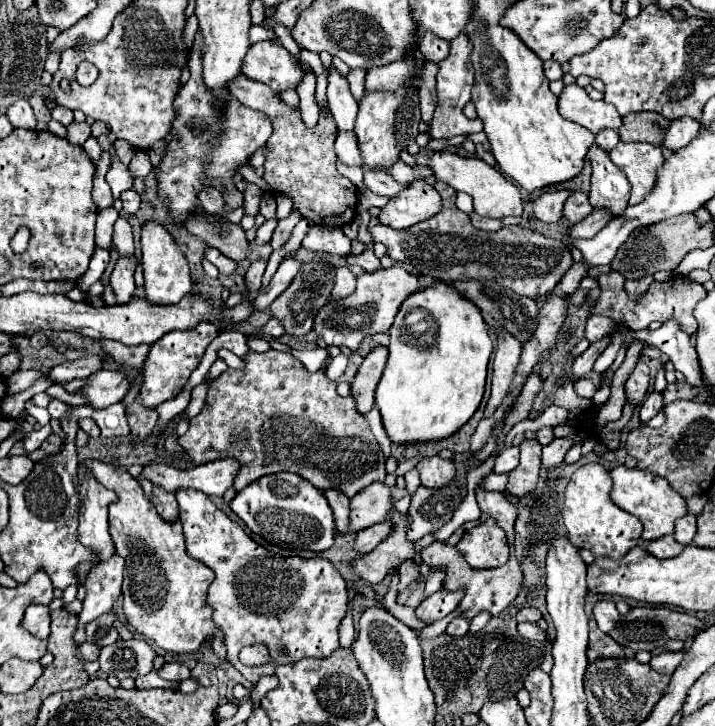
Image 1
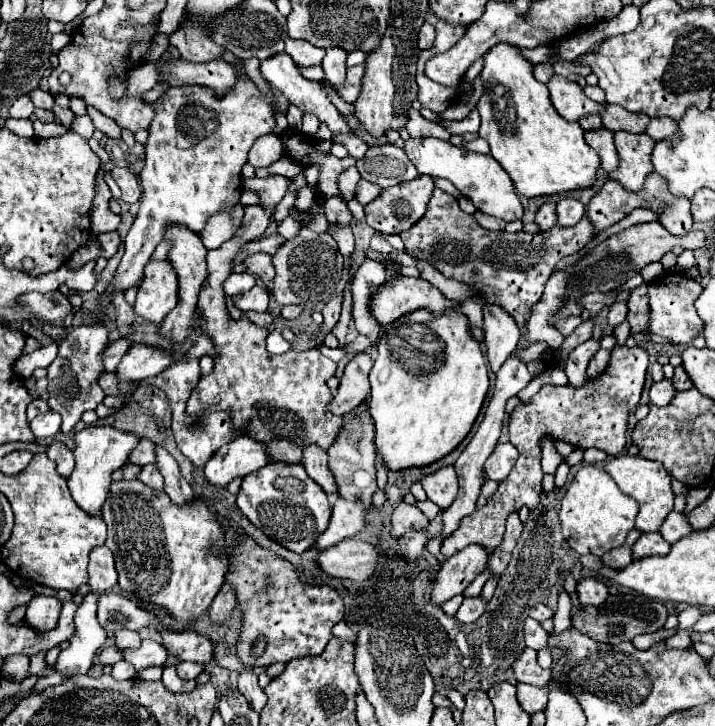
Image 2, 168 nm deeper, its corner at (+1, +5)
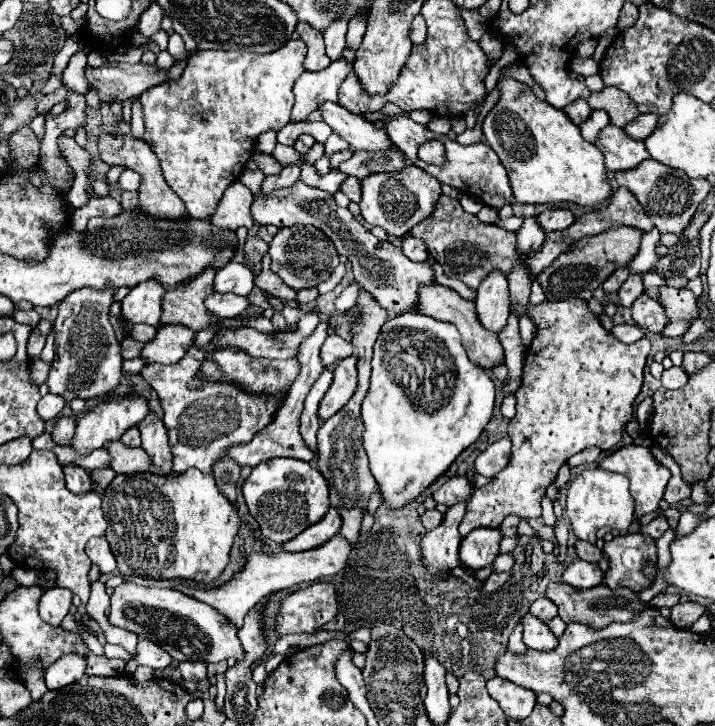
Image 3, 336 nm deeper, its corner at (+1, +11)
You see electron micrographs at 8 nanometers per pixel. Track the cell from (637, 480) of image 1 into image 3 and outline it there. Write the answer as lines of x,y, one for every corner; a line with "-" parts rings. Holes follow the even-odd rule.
622,446
616,452
608,454
604,460
600,460
600,468
610,470
610,472
622,472
630,480
630,494
636,502
636,510
634,510
636,518
642,518
644,514
658,510
658,504
664,496
664,488
670,480
670,470
654,458
650,448
646,448
646,446
-
634,490
640,490
640,494
634,496

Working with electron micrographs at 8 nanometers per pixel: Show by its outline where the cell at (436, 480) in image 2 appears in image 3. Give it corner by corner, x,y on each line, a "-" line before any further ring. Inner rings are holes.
454,476
444,486
438,488
438,492
434,494
434,500
438,504
454,506
454,504
460,504
462,500
468,500
470,496
472,496
470,480
464,478
464,476

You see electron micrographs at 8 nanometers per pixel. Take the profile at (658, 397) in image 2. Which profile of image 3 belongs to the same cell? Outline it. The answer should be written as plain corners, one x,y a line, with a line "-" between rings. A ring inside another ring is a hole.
672,366
670,370
664,370
664,374
662,374
662,386
664,388
676,390
676,388
682,388
686,382
688,382
688,376
686,376
684,368

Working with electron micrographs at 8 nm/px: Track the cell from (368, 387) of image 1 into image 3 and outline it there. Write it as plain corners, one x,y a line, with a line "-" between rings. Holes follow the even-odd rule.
348,356
344,360
340,360
334,368
334,380
332,386
328,388
326,396
320,402
318,408
318,418
320,422
328,420
330,416
334,416
354,394
356,390
356,380
358,380
358,372
356,372
356,358

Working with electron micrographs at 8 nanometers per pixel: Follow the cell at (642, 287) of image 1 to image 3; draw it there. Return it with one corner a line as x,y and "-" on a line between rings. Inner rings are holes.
642,294
632,304
632,318
646,332
662,332
668,324
666,314
662,312
662,306
656,300
648,298
646,294

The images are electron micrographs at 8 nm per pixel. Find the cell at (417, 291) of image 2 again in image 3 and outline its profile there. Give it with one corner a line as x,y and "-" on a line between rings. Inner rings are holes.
432,284
432,286
424,286
420,288
418,292
420,296
420,304
418,304
418,312
430,316
430,318
436,318
436,320
442,320
442,322
450,322
458,328
458,332
462,334
462,340
464,340
464,348
470,356
470,360
478,366
482,366
482,370
492,370
500,364
504,364
504,350
502,350
502,344
498,340
498,336
494,336
492,332
486,332
476,316
476,306
474,302
468,302
464,298
460,298
454,290
446,288
446,286
440,286
440,284

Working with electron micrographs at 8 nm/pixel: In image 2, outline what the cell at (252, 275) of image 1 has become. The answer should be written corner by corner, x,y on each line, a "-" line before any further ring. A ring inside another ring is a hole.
240,272
240,274
230,274
224,282
224,292
228,296
236,296
242,292
248,292
256,284
256,278
250,272

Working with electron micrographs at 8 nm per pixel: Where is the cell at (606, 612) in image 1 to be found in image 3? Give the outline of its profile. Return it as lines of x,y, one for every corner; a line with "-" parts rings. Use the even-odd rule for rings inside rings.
576,558
574,562
570,562
564,572
562,572
562,580
578,590
584,588
594,588
598,584
602,584
602,570
598,564
594,562
586,562

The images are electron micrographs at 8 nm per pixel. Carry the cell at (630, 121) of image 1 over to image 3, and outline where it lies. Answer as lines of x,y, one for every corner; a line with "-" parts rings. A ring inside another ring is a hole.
606,86
600,92
594,92
588,98
588,104
594,110
598,108
606,110
610,116
610,122
616,124
618,128
624,128
630,120
634,120
640,114
636,104
630,100
630,96
626,96
626,92
614,86

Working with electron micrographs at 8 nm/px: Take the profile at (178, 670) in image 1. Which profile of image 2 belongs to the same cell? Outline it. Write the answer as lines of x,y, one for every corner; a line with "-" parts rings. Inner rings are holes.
180,662
180,664
176,666
176,672
178,672
178,676
180,676
182,680
194,680
202,670
204,670
204,668
202,668
200,664
194,664
194,662

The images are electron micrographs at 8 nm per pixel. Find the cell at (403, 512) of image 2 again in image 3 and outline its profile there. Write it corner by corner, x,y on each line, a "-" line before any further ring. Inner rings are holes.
426,510
424,516
420,516
420,520
422,520
422,524
424,524
426,530
434,530
442,522
442,516
444,514
438,512
438,510

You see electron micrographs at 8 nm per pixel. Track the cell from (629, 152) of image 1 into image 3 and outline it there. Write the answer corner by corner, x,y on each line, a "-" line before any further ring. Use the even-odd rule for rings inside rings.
608,124
596,140
596,146
606,158
606,170
630,170
636,168
642,160
650,158
644,142
628,138
622,128

